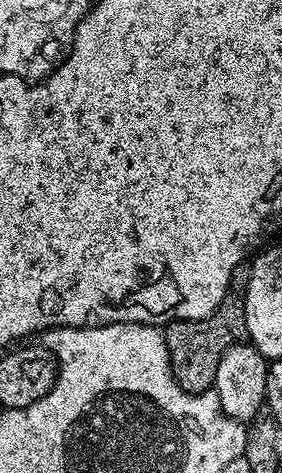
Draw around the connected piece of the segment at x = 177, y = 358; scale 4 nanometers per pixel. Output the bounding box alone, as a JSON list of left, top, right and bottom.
[166,264,250,393]

